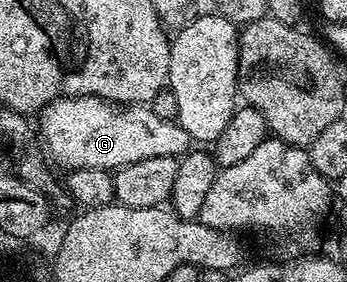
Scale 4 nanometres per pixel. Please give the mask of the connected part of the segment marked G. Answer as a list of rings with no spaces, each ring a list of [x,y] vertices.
[[[62,97],[44,106],[38,119],[36,129],[41,144],[67,170],[117,171],[143,159],[182,156],[192,145],[192,138],[182,125],[160,118],[145,104],[122,106],[99,97]]]

